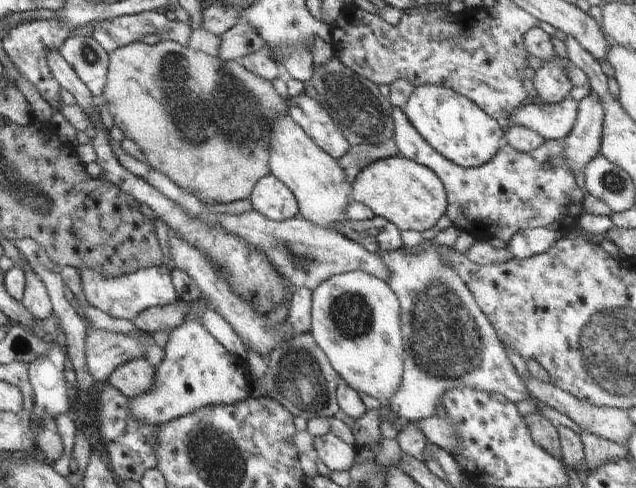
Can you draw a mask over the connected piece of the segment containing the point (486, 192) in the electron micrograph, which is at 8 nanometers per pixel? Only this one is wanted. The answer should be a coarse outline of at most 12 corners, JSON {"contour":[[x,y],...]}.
{"contour":[[391,110],[399,154],[443,182],[453,226],[508,246],[576,229],[582,190],[563,139],[506,138],[464,168]]}

